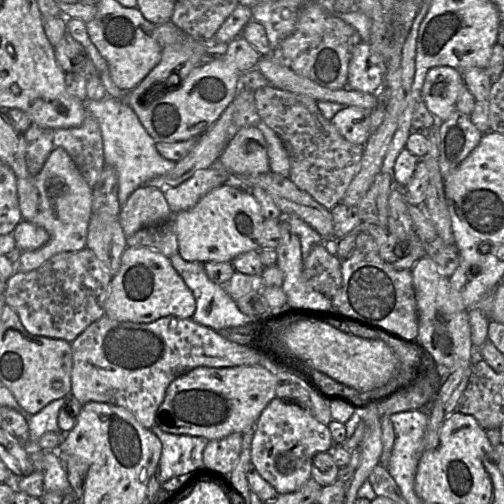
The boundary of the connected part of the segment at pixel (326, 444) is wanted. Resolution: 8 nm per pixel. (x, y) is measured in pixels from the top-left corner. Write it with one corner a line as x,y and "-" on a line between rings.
274,398
265,407
254,427
251,464
279,494
299,490
310,478
313,457
334,445
328,427
297,403

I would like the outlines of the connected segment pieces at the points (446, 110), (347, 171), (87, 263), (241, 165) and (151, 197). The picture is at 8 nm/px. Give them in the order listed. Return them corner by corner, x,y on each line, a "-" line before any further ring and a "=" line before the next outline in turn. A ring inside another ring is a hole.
436,66
426,74
421,94
427,109
437,122
447,120
456,110
456,101
465,85
460,71
449,66
=
265,86
254,91
254,96
262,123
272,129
284,143
290,164
288,178
324,208
331,210
341,202
352,179
358,172
364,145
356,145
347,141
331,123
331,120
322,115
318,108
318,102
307,95
=
85,247
76,252
61,252
39,268
23,273
14,272
6,282
5,302
19,316
25,329
32,335
62,339
71,344
90,324
105,316
105,301
112,276
92,250
=
242,127
227,143
217,160
237,176
250,176
269,171
267,143
257,127
=
141,186
127,199
119,214
120,225
126,237
140,229
166,222
171,210
158,187

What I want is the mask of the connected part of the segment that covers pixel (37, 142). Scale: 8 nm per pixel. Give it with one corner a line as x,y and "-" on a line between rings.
87,112
84,121
78,127
45,129
32,124
28,131
25,132
24,136
26,140
27,168
32,175
37,175
42,170
50,153
57,148
62,148
68,153
91,188
97,183
103,168
106,165
99,124
97,120

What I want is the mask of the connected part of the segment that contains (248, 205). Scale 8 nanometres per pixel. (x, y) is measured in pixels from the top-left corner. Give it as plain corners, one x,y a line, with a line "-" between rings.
220,186
204,195
192,208
173,215
178,253
188,262
231,262
236,256
260,250
258,239
264,221
261,207
251,193

